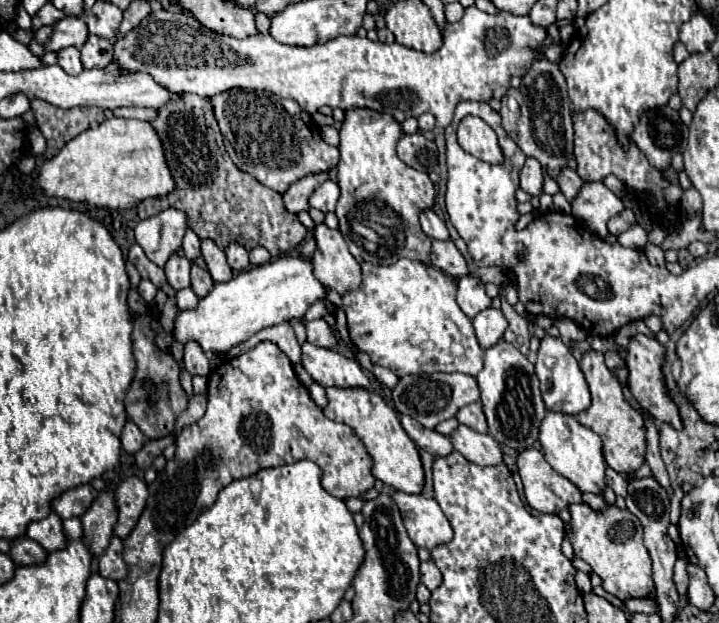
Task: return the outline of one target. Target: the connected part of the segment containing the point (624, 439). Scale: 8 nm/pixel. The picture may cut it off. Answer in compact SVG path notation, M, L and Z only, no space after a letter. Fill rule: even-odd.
M598 351L584 353L580 359L580 367L592 393L592 405L582 413L578 413L578 421L600 435L604 459L616 473L626 475L636 471L644 463L644 451L646 451L646 429L642 415L626 403L622 387L618 379L612 375L612 371L608 371L602 353Z

